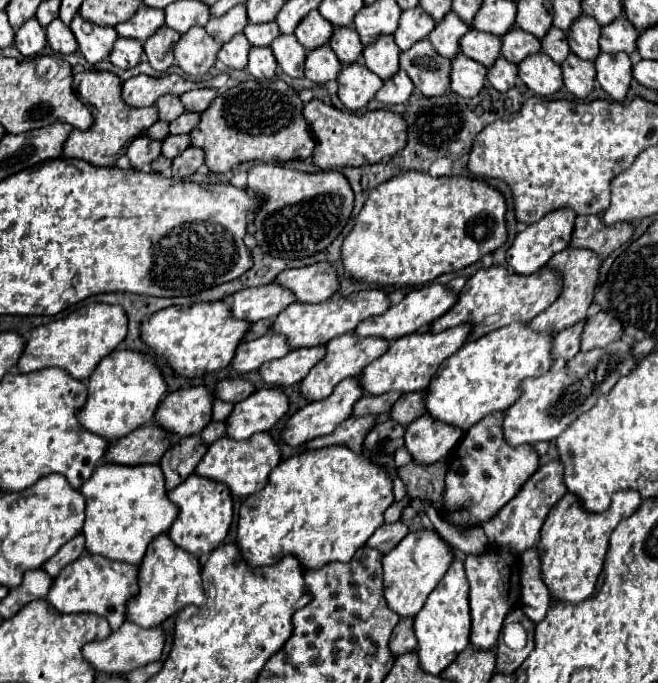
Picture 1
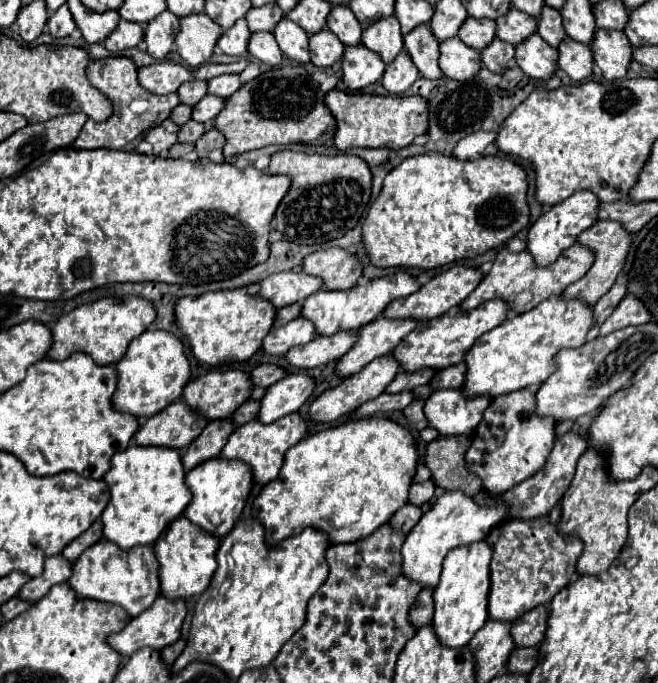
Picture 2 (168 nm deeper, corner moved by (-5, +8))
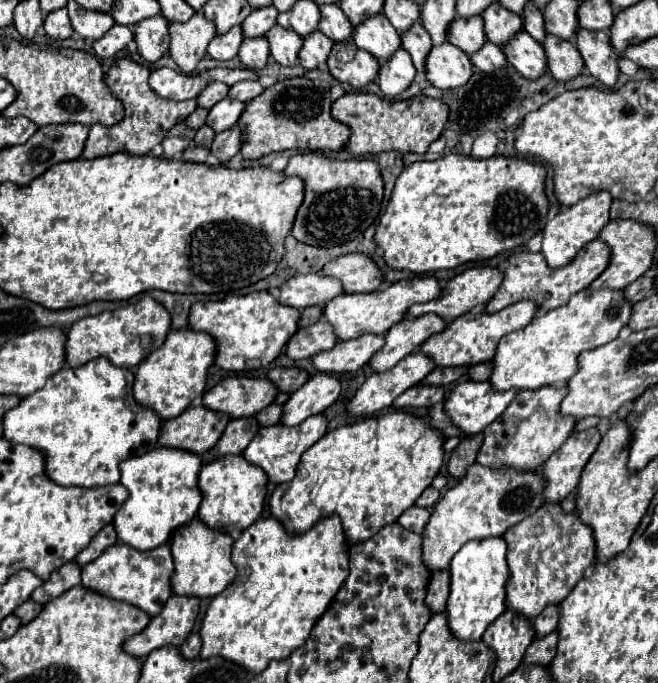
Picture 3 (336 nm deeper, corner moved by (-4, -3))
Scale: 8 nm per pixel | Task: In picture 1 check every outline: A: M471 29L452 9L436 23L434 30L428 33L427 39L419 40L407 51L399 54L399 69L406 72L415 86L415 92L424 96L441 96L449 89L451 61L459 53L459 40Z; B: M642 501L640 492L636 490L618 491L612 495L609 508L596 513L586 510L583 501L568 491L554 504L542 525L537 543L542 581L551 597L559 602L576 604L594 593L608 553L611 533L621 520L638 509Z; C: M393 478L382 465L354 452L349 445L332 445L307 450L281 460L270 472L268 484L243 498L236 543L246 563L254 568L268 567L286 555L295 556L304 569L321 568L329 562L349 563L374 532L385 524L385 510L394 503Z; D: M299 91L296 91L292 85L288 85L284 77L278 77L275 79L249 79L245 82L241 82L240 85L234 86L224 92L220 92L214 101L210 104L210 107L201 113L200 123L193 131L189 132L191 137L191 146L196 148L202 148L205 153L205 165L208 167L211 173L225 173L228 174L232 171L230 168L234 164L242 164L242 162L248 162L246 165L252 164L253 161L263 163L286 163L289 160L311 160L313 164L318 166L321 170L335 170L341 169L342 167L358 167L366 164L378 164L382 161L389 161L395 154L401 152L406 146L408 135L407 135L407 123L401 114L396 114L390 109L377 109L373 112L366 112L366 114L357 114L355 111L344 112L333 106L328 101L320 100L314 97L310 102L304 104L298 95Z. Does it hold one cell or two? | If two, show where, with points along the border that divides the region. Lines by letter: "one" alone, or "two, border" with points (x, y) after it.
A: two, border (427, 38), (429, 43), (450, 61)
B: one
C: one
D: two, border (305, 104), (302, 115), (315, 139), (311, 160)

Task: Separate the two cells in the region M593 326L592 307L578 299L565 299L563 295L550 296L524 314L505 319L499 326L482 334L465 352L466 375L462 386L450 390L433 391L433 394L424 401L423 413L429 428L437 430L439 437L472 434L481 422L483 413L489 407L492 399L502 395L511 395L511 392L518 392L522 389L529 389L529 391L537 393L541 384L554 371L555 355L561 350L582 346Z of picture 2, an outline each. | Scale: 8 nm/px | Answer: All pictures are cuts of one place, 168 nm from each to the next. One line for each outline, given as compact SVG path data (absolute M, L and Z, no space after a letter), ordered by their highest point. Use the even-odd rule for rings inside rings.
M563 295L550 296L524 314L505 319L475 340L465 352L466 375L460 391L467 399L478 396L494 399L522 389L537 393L554 371L555 355L561 350L582 346L593 326L592 307L578 299L565 299Z
M460 388L433 391L424 401L423 413L439 437L472 434L491 401L488 396L467 399Z

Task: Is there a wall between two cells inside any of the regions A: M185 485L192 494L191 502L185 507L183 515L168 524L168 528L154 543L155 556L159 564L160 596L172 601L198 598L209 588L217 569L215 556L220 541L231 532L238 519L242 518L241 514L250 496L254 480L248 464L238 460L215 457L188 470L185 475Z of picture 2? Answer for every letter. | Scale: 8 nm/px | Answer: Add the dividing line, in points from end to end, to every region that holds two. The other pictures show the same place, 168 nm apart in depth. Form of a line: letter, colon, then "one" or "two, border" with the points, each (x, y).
A: two, border (182, 516), (201, 529), (220, 540)

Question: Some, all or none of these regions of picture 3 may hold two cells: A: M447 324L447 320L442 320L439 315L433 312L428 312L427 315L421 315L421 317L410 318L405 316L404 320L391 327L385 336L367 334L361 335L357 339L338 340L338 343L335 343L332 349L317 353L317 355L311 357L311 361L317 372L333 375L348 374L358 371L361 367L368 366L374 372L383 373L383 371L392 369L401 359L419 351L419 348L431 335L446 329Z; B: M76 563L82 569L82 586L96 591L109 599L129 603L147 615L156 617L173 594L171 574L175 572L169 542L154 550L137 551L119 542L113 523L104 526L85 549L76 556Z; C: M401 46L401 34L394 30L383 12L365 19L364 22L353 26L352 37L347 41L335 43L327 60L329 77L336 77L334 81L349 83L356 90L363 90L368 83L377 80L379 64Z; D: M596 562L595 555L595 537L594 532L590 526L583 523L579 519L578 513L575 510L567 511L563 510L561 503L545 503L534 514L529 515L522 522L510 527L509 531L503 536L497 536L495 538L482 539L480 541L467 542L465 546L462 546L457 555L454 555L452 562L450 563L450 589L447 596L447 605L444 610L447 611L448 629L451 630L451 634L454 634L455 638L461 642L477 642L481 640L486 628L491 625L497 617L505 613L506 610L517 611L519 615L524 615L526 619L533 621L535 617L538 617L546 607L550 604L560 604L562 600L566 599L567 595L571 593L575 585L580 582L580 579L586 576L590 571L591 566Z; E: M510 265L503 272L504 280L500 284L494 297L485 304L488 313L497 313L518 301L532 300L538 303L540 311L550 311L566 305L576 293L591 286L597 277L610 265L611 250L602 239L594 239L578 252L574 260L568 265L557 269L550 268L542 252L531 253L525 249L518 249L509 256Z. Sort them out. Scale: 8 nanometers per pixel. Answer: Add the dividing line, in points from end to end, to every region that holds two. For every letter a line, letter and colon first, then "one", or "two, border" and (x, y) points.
A: two, border (385, 336), (383, 345), (371, 357), (369, 365)
B: two, border (118, 542), (111, 544), (96, 558), (80, 567)
C: two, border (351, 37), (356, 46), (367, 50), (379, 63)
D: two, border (503, 536), (509, 570), (505, 584), (507, 609)
E: one

